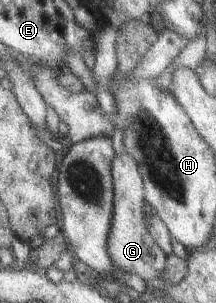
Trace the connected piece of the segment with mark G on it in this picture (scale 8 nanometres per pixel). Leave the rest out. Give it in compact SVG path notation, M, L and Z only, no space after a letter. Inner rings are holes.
M124 150L117 152L109 164L112 179L112 220L110 232L108 233L106 250L115 267L121 273L136 275L145 283L153 279L159 279L164 270L166 255L153 243L148 236L147 230L142 222L144 216L142 206L144 193L142 190L142 179L137 169L135 160Z

